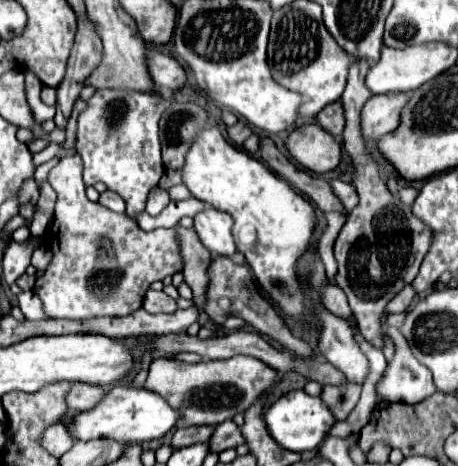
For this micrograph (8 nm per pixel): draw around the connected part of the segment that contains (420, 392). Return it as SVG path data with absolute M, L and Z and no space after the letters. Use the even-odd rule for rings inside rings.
M390 326L386 328L386 334L396 342L396 354L376 384L378 394L388 398L388 402L420 402L434 394L436 388L432 386L430 370L412 356L404 338L400 338L400 332Z

